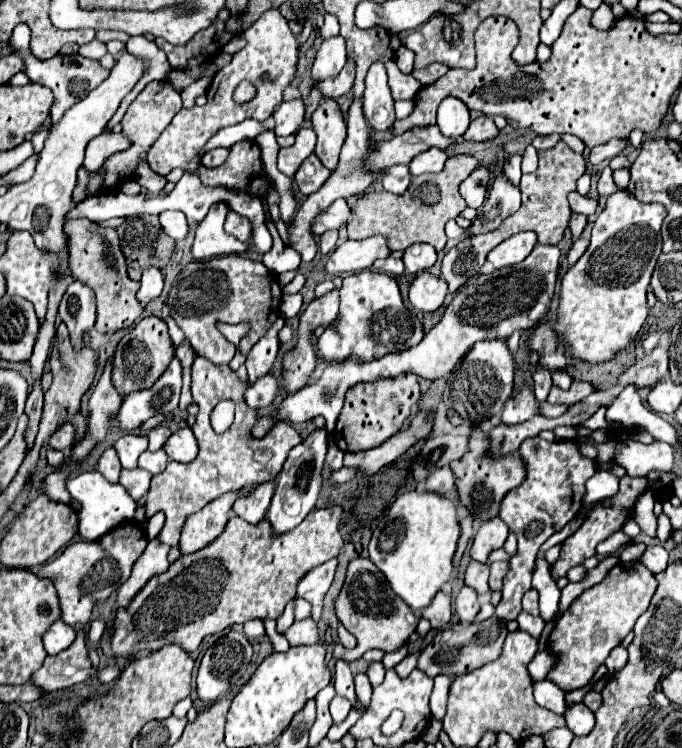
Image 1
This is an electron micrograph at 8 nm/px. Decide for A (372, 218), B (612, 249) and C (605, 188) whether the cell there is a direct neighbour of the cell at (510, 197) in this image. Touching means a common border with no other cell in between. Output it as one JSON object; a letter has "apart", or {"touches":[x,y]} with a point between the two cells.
{"A":{"touches":[444,227]},"B":"apart","C":"apart"}

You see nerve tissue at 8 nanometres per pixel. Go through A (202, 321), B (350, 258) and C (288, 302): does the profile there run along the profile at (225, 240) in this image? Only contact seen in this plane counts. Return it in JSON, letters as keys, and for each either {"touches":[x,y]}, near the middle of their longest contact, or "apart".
{"A":{"touches":[221,255]},"B":"apart","C":"apart"}

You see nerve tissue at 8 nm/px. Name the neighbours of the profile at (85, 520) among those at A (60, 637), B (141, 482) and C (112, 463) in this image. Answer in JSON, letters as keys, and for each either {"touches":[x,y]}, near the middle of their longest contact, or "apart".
{"A":"apart","B":{"touches":[128,493]},"C":{"touches":[105,477]}}

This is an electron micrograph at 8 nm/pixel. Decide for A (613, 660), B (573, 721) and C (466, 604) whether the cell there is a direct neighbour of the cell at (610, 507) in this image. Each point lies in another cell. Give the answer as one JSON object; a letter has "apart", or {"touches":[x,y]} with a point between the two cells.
{"A":"apart","B":"apart","C":"apart"}

